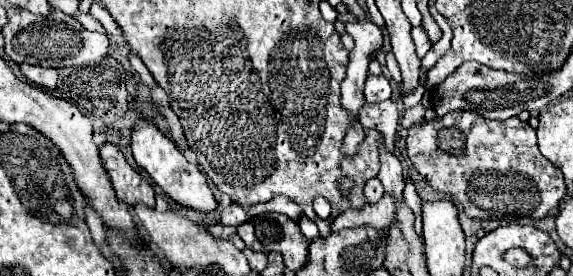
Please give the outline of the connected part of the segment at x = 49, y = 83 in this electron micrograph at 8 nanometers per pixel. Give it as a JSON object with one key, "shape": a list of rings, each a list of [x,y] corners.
{"shape":[[[23,64],[21,74],[27,80],[31,80],[33,84],[43,86],[47,90],[53,90],[57,84],[57,70],[55,68],[41,68],[41,66],[33,66],[33,64]]]}

